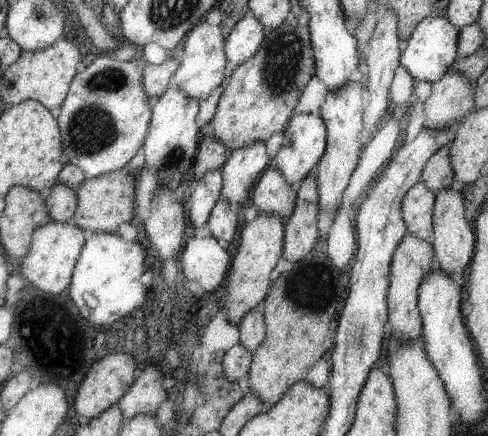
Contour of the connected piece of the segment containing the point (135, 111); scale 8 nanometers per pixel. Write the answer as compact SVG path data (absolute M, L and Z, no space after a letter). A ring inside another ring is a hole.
M103 54L103 56L97 55L97 58L95 58L91 64L87 65L83 72L79 72L79 74L75 76L73 82L70 84L70 92L66 96L65 102L60 108L56 109L58 122L61 125L63 144L66 144L65 158L67 159L68 163L78 166L81 168L81 170L83 170L83 172L85 172L86 180L101 176L103 174L109 174L109 172L113 172L115 170L121 170L121 168L125 168L131 158L133 158L133 156L135 156L135 154L141 150L141 146L143 146L143 140L146 140L146 136L149 134L151 104L155 104L158 101L158 98L151 98L150 94L146 92L145 84L141 84L141 70L139 70L139 68L140 67L137 66L134 60L117 62L117 60L109 58L107 54Z

